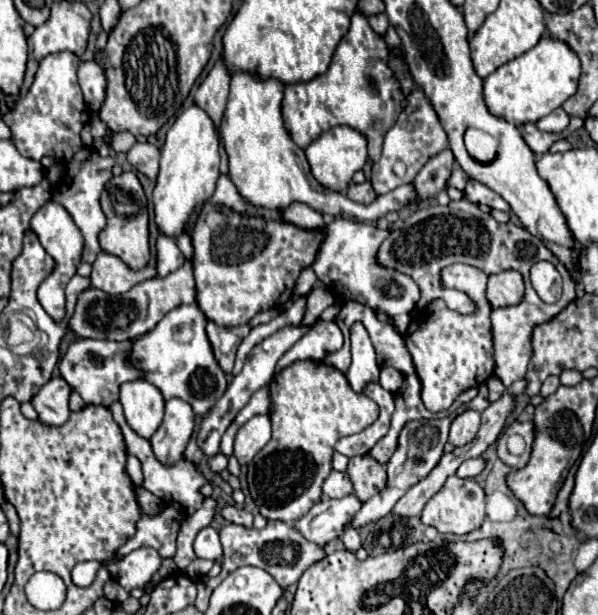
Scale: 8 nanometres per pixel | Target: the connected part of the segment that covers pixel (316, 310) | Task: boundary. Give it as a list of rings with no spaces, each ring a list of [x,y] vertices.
[[[314,288],[308,296],[308,308],[306,308],[306,316],[304,316],[304,324],[314,324],[320,314],[330,306],[334,304],[334,292],[328,290],[328,288]]]

